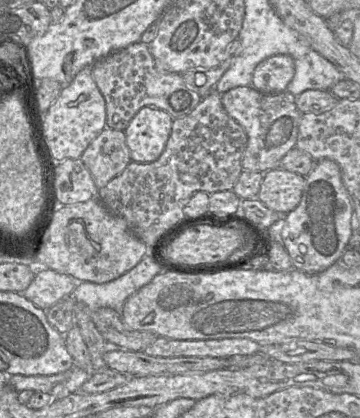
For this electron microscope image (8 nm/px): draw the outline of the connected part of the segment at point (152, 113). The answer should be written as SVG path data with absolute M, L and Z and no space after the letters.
M155 106L142 107L124 130L131 160L150 163L165 149L172 130L173 117Z

